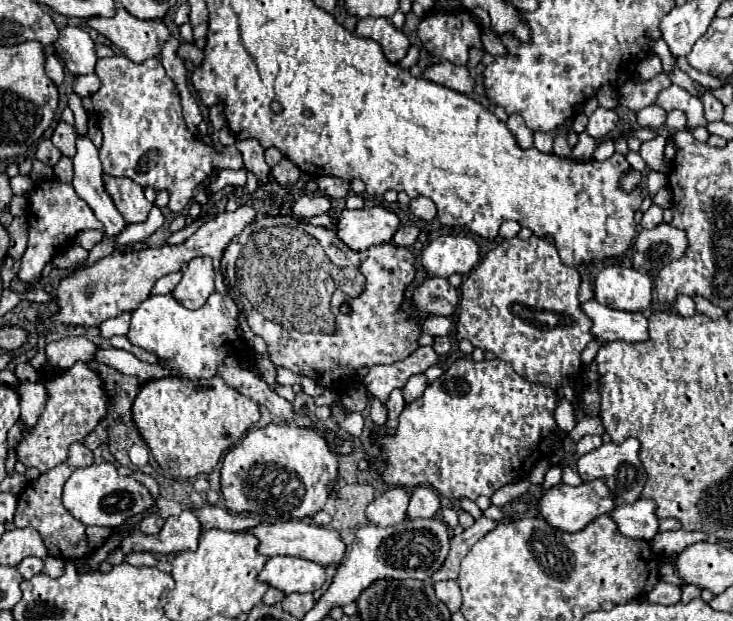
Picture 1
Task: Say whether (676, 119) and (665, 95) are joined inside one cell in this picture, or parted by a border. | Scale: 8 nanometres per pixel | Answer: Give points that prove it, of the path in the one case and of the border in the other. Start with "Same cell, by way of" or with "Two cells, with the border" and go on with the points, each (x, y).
Two cells, with the border (667, 113), (670, 113), (672, 110), (675, 109), (683, 110), (687, 116), (686, 129)

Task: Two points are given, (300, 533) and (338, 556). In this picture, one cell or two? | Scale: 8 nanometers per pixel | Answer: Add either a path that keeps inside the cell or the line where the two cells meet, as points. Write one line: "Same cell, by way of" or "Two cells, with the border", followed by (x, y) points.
Same cell, by way of (321, 541)

